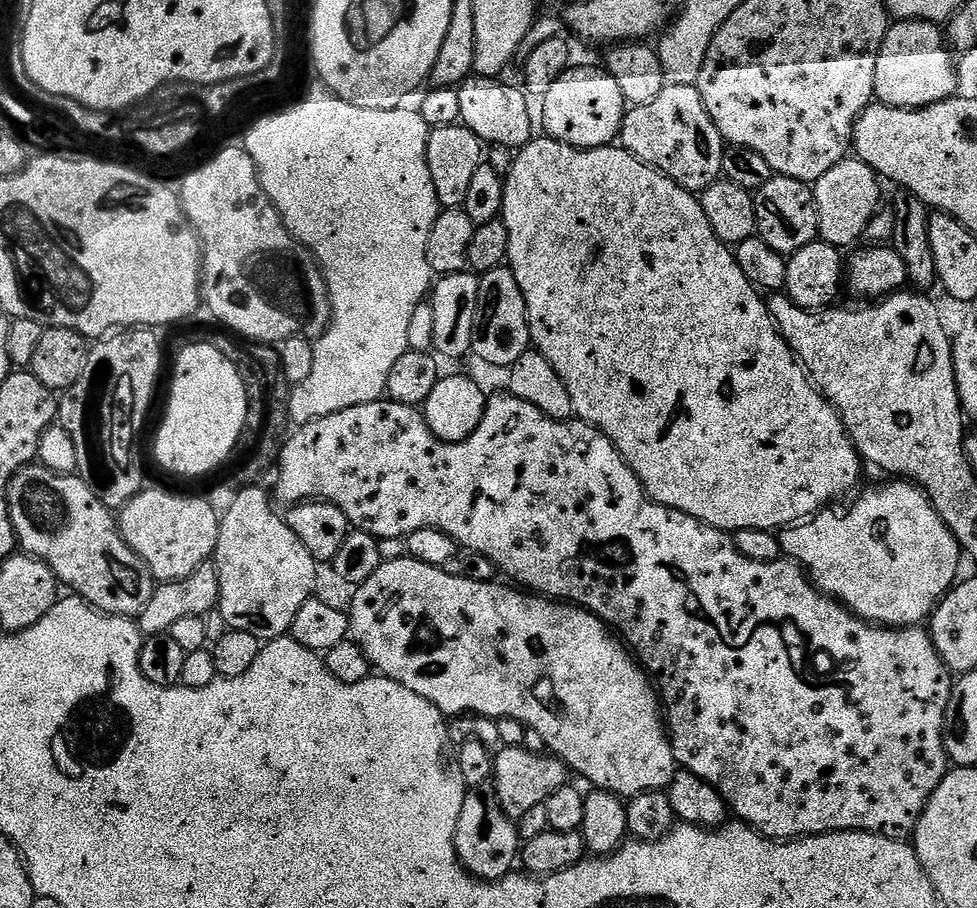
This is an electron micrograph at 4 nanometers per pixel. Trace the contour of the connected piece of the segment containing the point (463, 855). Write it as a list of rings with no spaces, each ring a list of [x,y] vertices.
[[[495,787],[476,788],[467,793],[462,806],[462,814],[458,814],[458,830],[456,831],[456,853],[467,872],[472,873],[478,880],[500,880],[517,867],[518,857],[522,852],[522,841],[517,821],[511,820],[502,810],[496,797]]]

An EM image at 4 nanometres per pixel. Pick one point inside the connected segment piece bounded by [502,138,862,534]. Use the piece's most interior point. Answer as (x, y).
(664, 346)

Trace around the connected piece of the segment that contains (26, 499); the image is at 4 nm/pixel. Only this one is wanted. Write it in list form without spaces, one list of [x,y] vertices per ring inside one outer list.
[[[29,466],[20,469],[8,487],[8,513],[12,519],[12,529],[16,531],[19,547],[29,556],[46,562],[61,585],[91,604],[98,612],[108,616],[139,617],[140,611],[150,602],[154,577],[150,569],[134,554],[134,550],[124,540],[120,525],[113,509],[98,502],[98,494],[86,486],[79,474],[63,476],[51,472],[49,468]]]

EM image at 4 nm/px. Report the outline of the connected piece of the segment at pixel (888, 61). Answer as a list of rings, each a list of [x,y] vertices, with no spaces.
[[[901,20],[893,23],[882,42],[874,74],[875,99],[895,108],[925,108],[957,95],[953,53],[939,23],[931,20]]]

